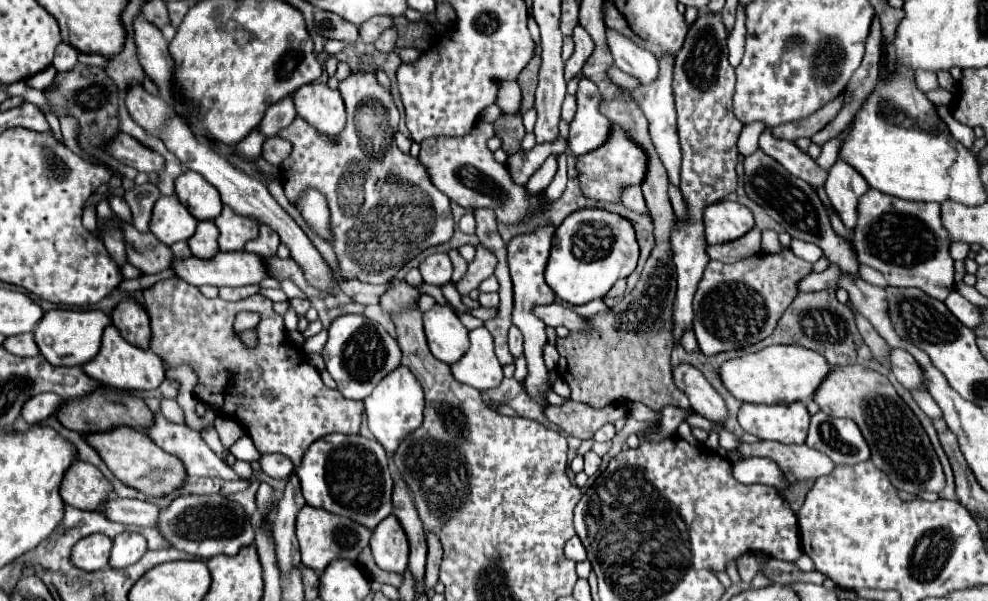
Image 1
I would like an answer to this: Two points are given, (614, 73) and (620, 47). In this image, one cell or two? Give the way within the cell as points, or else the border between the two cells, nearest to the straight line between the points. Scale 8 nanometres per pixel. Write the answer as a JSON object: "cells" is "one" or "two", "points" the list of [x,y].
{"cells":"two","points":[[614,65],[617,66],[617,68],[621,69],[621,71],[624,71],[630,76],[637,78],[642,85]]}

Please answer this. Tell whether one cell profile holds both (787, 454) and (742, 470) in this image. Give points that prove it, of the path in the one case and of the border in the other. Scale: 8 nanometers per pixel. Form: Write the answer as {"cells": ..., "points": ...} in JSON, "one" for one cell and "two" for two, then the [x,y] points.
{"cells":"two","points":[[742,460],[750,459],[753,457],[771,459],[771,461],[774,461],[779,466],[779,469],[781,470],[784,480],[787,482],[787,484]]}

